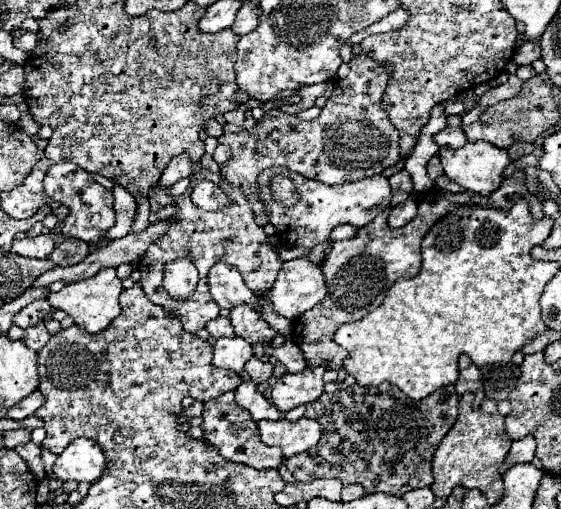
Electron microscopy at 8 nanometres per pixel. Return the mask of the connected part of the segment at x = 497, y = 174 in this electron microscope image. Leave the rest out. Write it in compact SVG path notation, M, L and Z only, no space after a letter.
M476 141L476 143L466 143L462 149L440 149L438 153L444 173L450 181L458 183L464 189L470 189L482 197L488 197L490 193L494 193L500 183L502 183L502 173L504 169L510 165L510 157L508 157L508 149L500 149L490 145L488 141Z

